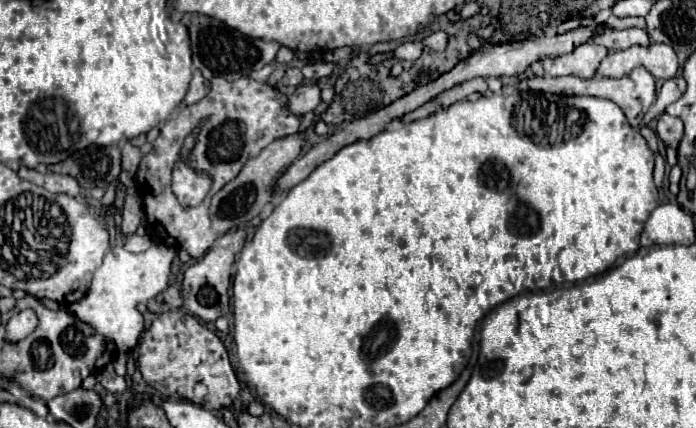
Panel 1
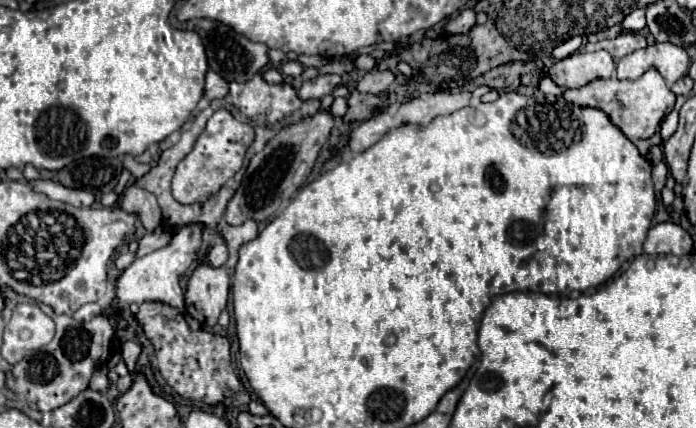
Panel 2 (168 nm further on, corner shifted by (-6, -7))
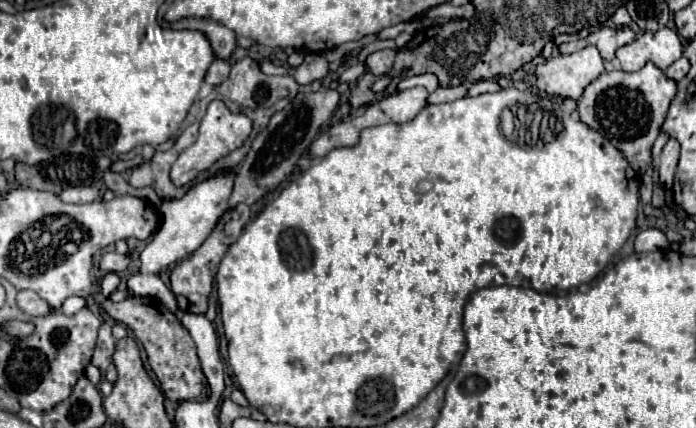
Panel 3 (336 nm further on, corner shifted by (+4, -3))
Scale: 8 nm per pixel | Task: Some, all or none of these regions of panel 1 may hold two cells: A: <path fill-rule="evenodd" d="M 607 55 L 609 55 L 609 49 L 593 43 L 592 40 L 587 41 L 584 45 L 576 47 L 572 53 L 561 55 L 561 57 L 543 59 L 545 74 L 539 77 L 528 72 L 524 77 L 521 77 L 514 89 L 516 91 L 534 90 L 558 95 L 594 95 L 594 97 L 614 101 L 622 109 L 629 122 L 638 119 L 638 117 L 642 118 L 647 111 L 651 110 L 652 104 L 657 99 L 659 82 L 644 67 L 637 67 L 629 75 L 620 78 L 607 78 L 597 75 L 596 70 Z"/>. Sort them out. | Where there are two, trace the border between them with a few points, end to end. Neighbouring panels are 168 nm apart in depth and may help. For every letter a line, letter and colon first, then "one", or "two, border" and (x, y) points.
A: two, border (545, 74), (570, 74), (582, 78), (595, 74)

